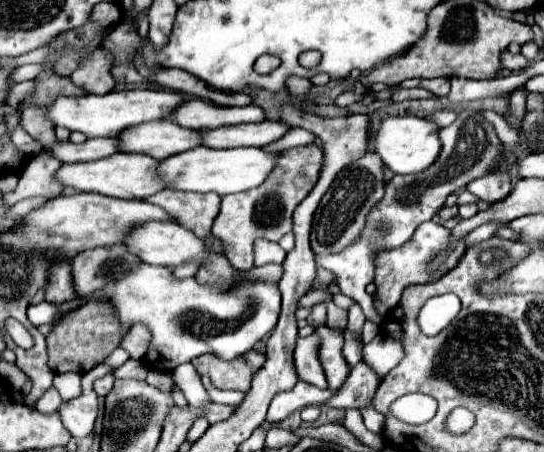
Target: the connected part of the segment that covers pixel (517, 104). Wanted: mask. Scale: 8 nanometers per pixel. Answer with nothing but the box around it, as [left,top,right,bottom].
[510,86,526,118]

